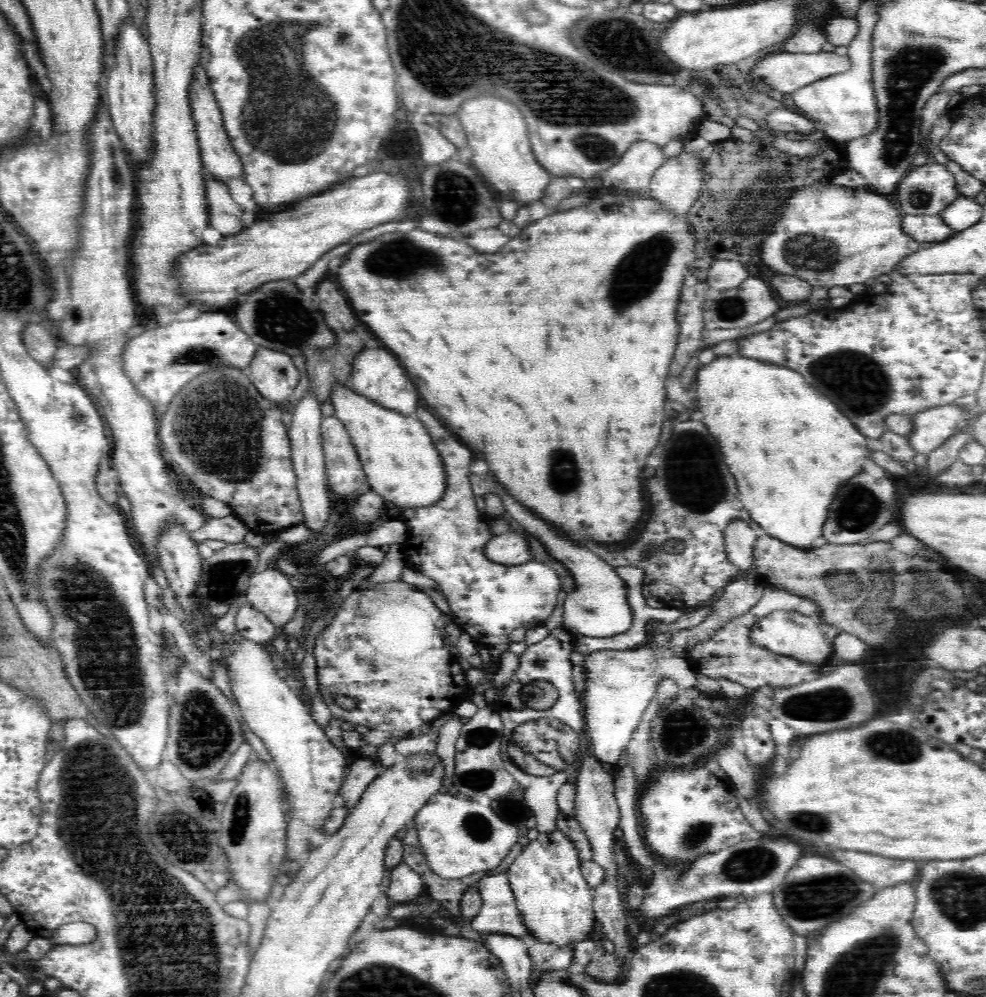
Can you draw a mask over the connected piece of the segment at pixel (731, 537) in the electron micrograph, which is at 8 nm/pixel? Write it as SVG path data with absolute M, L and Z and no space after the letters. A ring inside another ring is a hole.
M734 520L726 526L725 547L729 561L741 570L742 576L754 575L754 542L756 531L752 523Z

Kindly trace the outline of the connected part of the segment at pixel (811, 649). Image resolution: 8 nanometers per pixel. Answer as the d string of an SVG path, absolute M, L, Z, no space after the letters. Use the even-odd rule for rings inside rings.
M774 610L772 614L754 624L749 638L758 646L764 646L779 655L792 657L796 661L822 663L824 658L828 659L828 654L832 654L832 649L824 646L826 640L822 630L818 628L820 622L816 622L814 616L800 614L797 610Z

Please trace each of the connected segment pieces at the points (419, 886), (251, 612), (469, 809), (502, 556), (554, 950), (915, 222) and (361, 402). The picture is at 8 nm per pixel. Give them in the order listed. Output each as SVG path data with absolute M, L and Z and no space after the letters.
M400 861L390 870L390 884L385 892L391 904L410 901L424 894L424 879L417 872L410 869L404 861Z
M250 603L239 608L235 628L244 639L261 645L270 645L278 635L278 629L266 614L256 610Z
M447 792L434 795L418 809L415 815L412 825L416 828L420 847L422 847L428 866L444 879L464 878L469 874L494 870L508 856L512 846L521 842L518 828L497 816L491 806L484 806L471 799L451 796Z
M518 529L495 535L484 550L489 560L504 565L519 565L533 560L526 534Z
M534 940L528 944L528 953L532 961L532 968L538 977L550 970L565 970L573 961L574 946L568 944L560 948L555 944L546 944L539 940Z
M904 214L902 230L918 242L940 242L951 238L956 232L940 216L914 216Z
M334 382L330 400L336 410L334 416L342 421L351 436L372 491L384 497L386 504L391 503L399 510L406 510L414 506L432 506L442 498L443 491L446 490L446 471L443 468L442 457L420 419L382 407L378 402L372 402L369 398L358 394L348 383Z

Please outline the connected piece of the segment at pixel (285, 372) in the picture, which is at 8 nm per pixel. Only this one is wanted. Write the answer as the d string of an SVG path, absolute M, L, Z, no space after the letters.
M264 346L257 347L246 375L264 398L277 404L289 398L300 380L291 356Z

